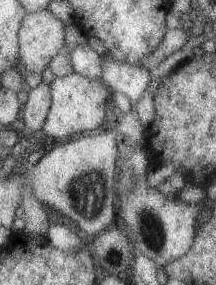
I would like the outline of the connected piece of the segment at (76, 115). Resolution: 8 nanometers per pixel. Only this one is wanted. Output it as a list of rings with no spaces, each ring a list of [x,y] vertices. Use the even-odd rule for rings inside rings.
[[[77,73],[55,77],[49,83],[49,92],[51,92],[50,107],[39,134],[54,139],[67,138],[85,130],[96,129],[105,118],[112,98],[112,92],[103,81],[89,80]]]

